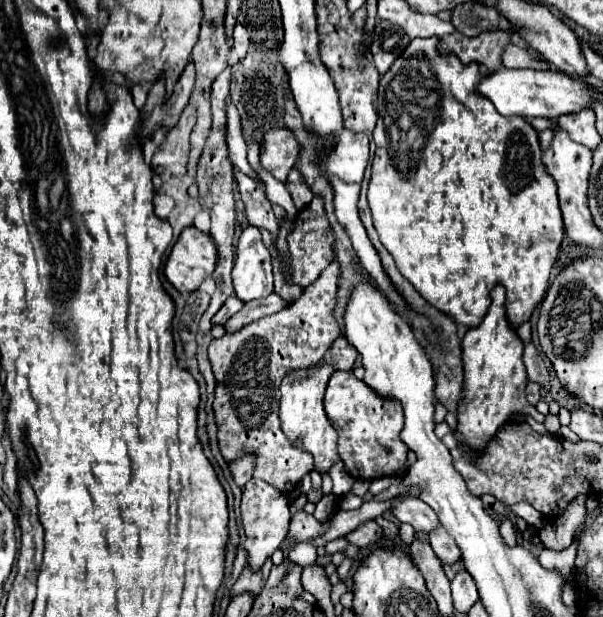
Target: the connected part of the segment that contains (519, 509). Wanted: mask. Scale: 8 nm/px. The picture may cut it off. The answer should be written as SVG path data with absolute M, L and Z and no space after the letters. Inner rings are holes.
M519 502L518 504L509 506L509 508L515 515L524 519L528 525L541 529L546 523L546 517L526 502Z

